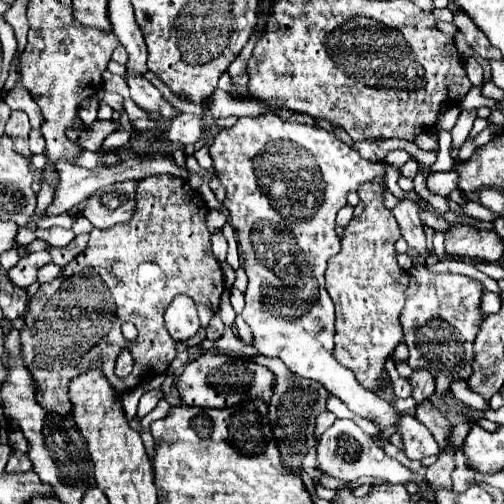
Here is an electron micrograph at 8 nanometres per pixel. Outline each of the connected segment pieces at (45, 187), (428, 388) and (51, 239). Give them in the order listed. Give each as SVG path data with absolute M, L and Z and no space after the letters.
M41 182L41 190L39 190L39 194L37 194L37 216L51 204L53 194L55 194L55 188L53 188L51 184Z
M413 372L409 380L413 384L413 398L417 404L421 404L421 400L431 400L431 394L435 392L435 380L429 372Z
M53 226L53 228L47 228L47 230L37 228L35 234L37 234L39 240L49 242L51 246L65 246L75 238L75 234L71 230L65 230L65 228L59 228L59 226Z

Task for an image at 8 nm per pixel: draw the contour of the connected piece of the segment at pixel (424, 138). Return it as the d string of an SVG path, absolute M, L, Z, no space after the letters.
M421 134L417 136L417 140L413 140L417 144L417 148L421 150L435 150L437 148L437 136L431 136L431 134Z

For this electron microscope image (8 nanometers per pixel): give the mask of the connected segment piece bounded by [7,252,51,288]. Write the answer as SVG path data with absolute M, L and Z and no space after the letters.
M31 252L27 258L21 258L17 266L13 266L9 272L7 272L7 278L17 284L17 286L23 286L27 288L29 284L33 284L37 280L37 272L41 266L49 264L51 262L51 256L49 252Z

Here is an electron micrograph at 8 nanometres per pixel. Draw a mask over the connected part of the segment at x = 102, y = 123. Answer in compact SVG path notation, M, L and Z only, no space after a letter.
M95 120L93 124L85 126L83 129L68 128L66 135L71 141L79 144L83 149L99 152L103 140L111 132L115 132L115 130L119 130L119 126L113 120Z

